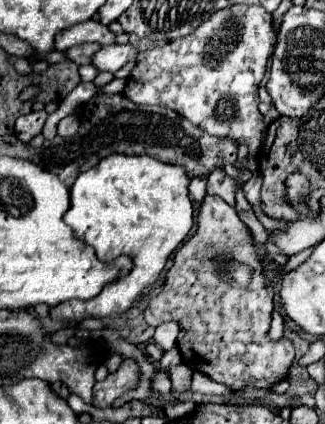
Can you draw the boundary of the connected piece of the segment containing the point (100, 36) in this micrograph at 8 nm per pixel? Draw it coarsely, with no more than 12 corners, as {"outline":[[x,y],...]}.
{"outline":[[95,20],[57,34],[55,50],[75,44],[115,42],[115,34]]}

